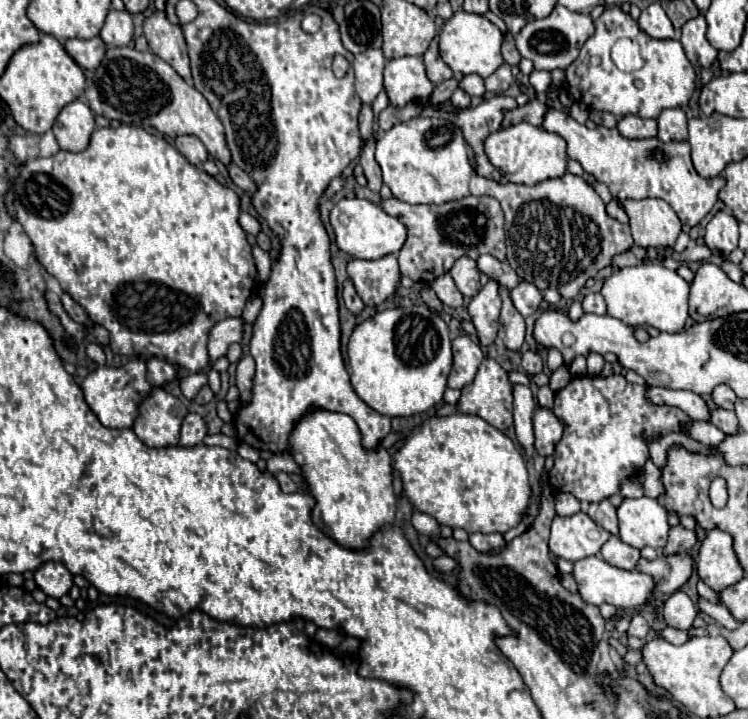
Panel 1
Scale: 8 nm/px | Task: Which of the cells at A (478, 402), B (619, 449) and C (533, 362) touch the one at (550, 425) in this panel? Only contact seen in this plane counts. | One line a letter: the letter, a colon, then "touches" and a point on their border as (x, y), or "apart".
A: apart
B: touches (563, 430)
C: apart

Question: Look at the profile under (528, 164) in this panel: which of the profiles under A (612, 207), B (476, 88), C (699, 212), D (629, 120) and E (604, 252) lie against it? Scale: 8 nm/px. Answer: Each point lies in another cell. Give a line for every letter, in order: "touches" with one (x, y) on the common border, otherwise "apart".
A: apart
B: apart
C: touches (560, 136)
D: apart
E: touches (534, 183)

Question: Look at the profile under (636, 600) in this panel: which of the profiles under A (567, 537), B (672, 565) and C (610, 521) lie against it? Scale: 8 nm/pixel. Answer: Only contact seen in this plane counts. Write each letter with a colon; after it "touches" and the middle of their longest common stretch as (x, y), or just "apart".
A: touches (586, 557)
B: touches (649, 575)
C: apart

